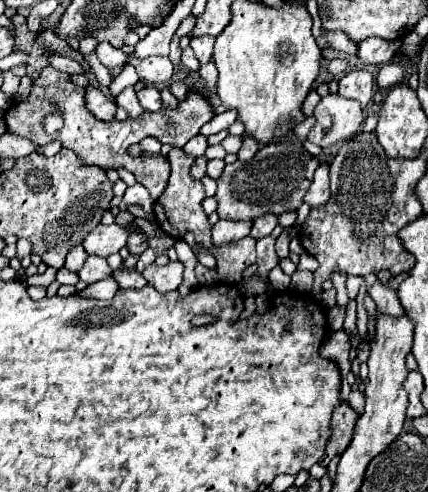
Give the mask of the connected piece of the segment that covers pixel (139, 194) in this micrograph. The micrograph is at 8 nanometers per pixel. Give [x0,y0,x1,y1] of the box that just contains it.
[124,185,154,213]

